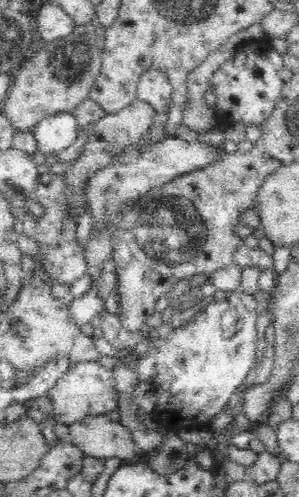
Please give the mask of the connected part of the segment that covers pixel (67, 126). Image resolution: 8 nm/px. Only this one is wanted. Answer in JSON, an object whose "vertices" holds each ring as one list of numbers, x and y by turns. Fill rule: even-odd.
{"vertices":[[70,111,45,117,33,130,38,150,46,156,61,153,74,143,78,128,79,123]]}

